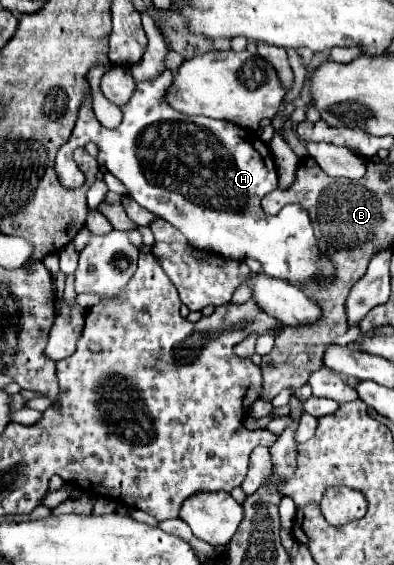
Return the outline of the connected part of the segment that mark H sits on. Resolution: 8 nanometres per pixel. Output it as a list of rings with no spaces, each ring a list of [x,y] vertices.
[[[170,70],[154,80],[138,82],[130,102],[122,106],[124,120],[116,130],[108,130],[96,120],[92,110],[92,94],[88,94],[80,108],[80,116],[70,140],[60,148],[56,156],[56,172],[60,182],[66,188],[80,188],[84,184],[84,174],[78,170],[72,152],[86,142],[94,142],[100,148],[98,164],[112,172],[126,186],[128,196],[132,196],[142,208],[176,226],[194,248],[208,250],[232,260],[254,258],[262,264],[262,272],[266,276],[280,278],[290,284],[306,284],[310,280],[330,284],[336,270],[332,260],[328,260],[328,256],[324,256],[324,252],[318,248],[308,212],[304,212],[300,204],[286,204],[276,216],[268,216],[260,206],[260,200],[278,188],[278,174],[270,148],[258,138],[258,134],[232,122],[212,120],[206,116],[184,116],[182,112],[168,108],[168,104],[164,104],[164,92],[168,92],[170,86]]]

